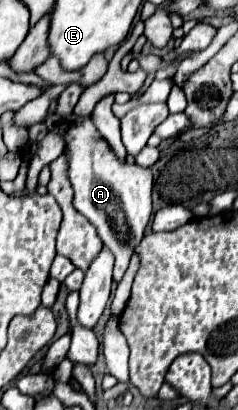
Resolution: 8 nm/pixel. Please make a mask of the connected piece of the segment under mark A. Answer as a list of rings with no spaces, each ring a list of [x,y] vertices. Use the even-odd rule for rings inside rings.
[[[58,100],[50,104],[50,114],[44,124],[50,132],[56,132],[64,140],[64,154],[68,162],[68,180],[74,190],[72,206],[84,214],[90,222],[94,222],[104,246],[116,256],[112,280],[118,284],[124,276],[130,256],[134,254],[134,246],[144,236],[144,228],[152,216],[152,170],[136,164],[120,162],[110,148],[110,144],[100,136],[90,116],[76,116],[74,112],[68,116],[60,116],[56,112]]]

